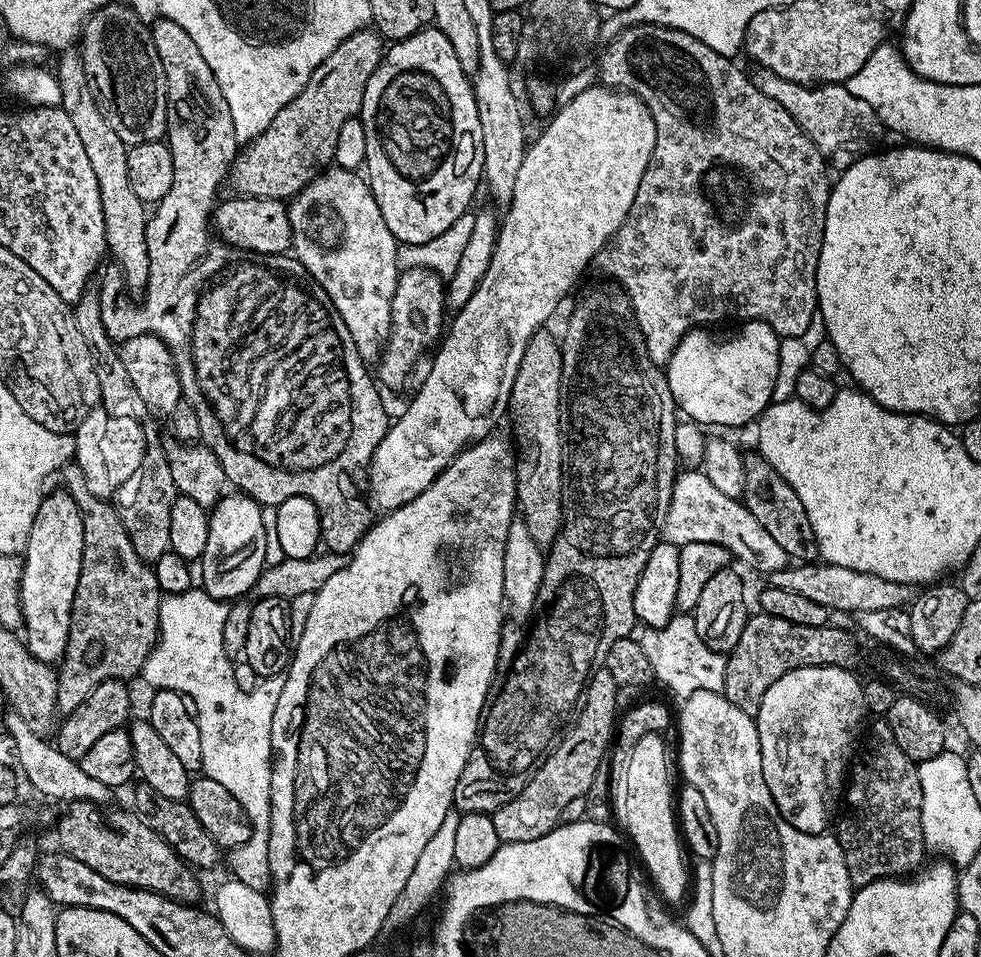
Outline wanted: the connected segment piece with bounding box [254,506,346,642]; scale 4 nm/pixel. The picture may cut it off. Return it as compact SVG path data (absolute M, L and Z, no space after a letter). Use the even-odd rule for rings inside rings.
M272 506L262 507L262 526L266 526L266 561L269 565L260 573L260 578L256 582L254 589L257 597L281 596L284 600L289 601L291 610L291 641L300 640L302 631L305 629L306 620L310 616L311 607L314 606L316 591L338 570L342 570L346 560L339 552L325 551L321 554L312 556L306 560L289 560L285 559L282 552L281 543L278 542L278 514L276 508ZM278 562L281 564L276 564ZM272 564L276 564L272 568Z

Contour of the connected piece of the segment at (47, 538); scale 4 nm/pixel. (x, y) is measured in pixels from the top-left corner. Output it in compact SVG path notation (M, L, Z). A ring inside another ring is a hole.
M67 490L59 491L49 491L38 507L29 542L22 553L24 569L20 583L23 631L28 632L28 649L34 658L51 665L63 660L68 645L72 603L78 590L84 553L82 514L78 510L78 502L74 502Z

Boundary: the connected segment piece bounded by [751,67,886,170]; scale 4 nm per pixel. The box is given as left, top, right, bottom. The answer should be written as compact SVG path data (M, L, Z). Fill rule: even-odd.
M757 67L755 71L751 73L752 85L762 90L766 98L774 98L774 102L778 102L778 106L782 106L782 110L786 110L794 122L798 122L800 129L811 138L814 146L818 146L833 169L843 170L861 156L869 155L879 145L876 143L880 135L885 135L886 129L878 114L874 114L874 106L862 102L862 98L854 98L844 84L809 86L790 82L769 68Z

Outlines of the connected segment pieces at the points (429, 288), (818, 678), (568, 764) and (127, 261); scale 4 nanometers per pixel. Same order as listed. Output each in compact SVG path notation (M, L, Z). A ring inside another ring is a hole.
M406 268L406 269L403 269L403 271L399 273L399 275L397 275L396 289L394 290L394 298L392 299L392 328L390 329L390 331L388 331L388 340L386 341L386 343L384 343L384 346L378 361L378 367L380 367L380 376L378 372L378 380L379 380L379 383L383 385L385 389L387 389L386 387L400 388L403 386L404 383L406 385L409 383L410 373L412 369L416 367L417 360L421 359L421 357L425 355L424 351L426 351L428 347L430 347L429 349L431 349L433 345L435 345L437 341L441 339L442 333L445 331L446 316L444 320L444 312L446 313L446 284L445 284L445 281L442 279L442 277L439 276L438 273L432 272L431 270L429 270L429 268Z
M830 666L790 670L790 674L782 674L782 678L778 678L778 682L774 682L774 686L770 686L770 690L766 690L760 700L760 708L754 719L762 746L762 778L766 778L766 786L770 786L770 794L782 818L786 818L794 830L802 830L806 834L827 833L837 815L836 803L839 800L841 803L846 777L850 772L850 761L866 717L864 684L856 681L856 674L846 668Z
M600 666L593 671L584 693L584 707L576 725L546 758L546 762L526 782L524 789L516 794L513 800L506 802L496 812L491 813L494 822L494 834L498 834L501 844L514 842L534 842L534 838L542 838L561 823L566 806L574 798L584 798L590 790L590 782L594 782L594 774L605 763L606 753L614 740L617 731L618 711L616 699L622 696L621 689L614 682L614 674Z
M64 50L59 53L60 61L54 65L56 73L56 81L60 87L60 102L59 107L64 109L64 113L70 118L70 122L74 122L74 130L78 130L78 138L82 138L82 146L86 146L86 158L90 158L90 167L94 169L94 178L98 178L98 194L102 194L102 214L104 215L104 242L110 256L113 256L115 267L119 268L123 277L125 285L129 289L137 288L143 290L148 286L148 275L150 274L150 260L148 258L148 251L146 250L146 230L148 229L149 213L146 211L146 205L138 198L138 194L134 194L134 190L130 187L130 169L126 167L126 154L129 150L129 145L122 142L122 138L118 138L118 134L114 134L114 130L110 130L110 126L106 122L106 118L102 118L102 110L98 110L98 102L94 102L94 94L90 90L90 82L86 78L86 66L80 61L80 53L76 50Z

